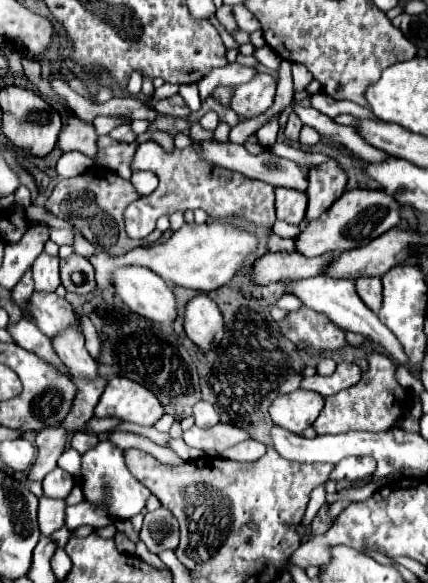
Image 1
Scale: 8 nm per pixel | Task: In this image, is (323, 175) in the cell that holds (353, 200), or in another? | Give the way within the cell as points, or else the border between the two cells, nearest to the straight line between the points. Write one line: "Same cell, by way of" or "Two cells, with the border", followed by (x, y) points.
Two cells, with the border (301, 230), (315, 219), (319, 219), (337, 199), (341, 198), (341, 195), (348, 188)

